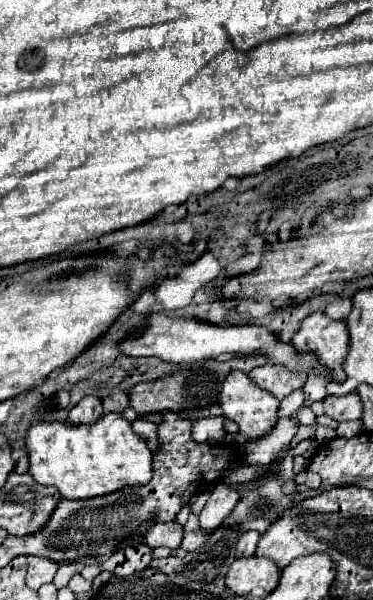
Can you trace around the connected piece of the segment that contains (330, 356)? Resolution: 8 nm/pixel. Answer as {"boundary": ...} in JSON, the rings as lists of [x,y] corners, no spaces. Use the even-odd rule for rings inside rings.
{"boundary":[[[312,313],[300,321],[300,329],[292,335],[298,351],[314,351],[330,369],[334,381],[344,381],[342,361],[348,353],[348,329],[342,321],[332,321],[326,313]]]}

